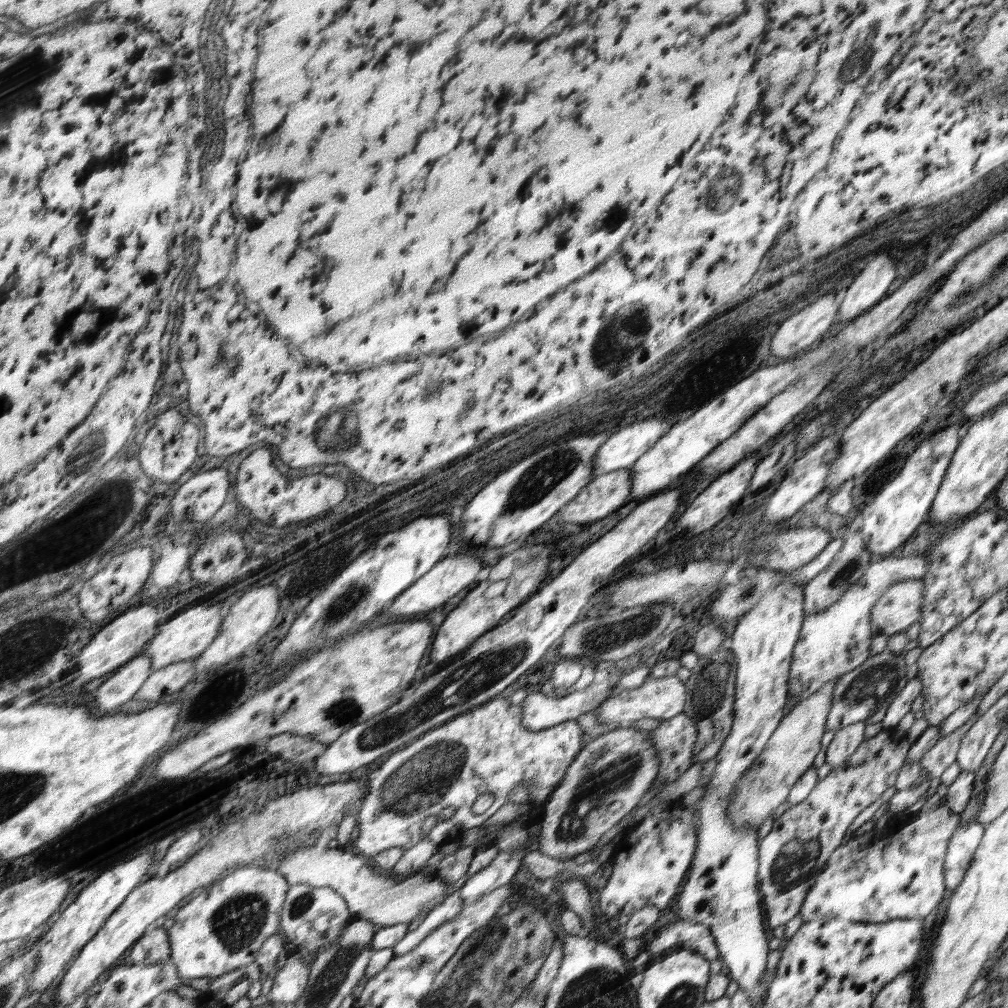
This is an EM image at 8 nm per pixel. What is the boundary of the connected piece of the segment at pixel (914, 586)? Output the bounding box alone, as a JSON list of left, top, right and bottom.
[873,578,925,636]

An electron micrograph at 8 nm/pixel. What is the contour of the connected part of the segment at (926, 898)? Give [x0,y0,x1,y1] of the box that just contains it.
[800,793,958,924]

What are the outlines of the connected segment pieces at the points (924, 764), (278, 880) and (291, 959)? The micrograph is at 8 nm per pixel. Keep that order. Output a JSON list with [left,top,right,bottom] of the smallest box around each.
[[920,714,980,782],[170,866,288,978],[267,950,310,1003]]

